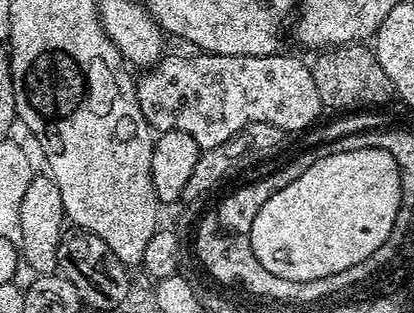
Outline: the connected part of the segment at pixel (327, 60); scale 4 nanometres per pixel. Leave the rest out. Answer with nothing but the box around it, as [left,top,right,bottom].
[311,44,395,110]

